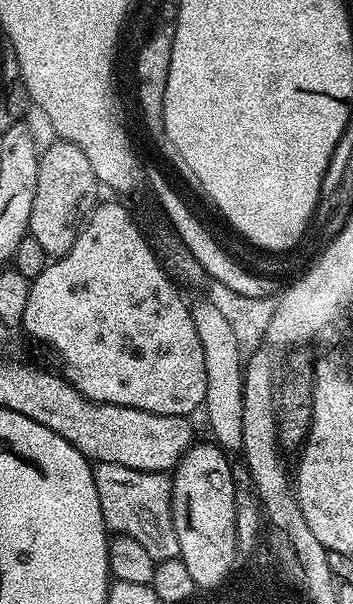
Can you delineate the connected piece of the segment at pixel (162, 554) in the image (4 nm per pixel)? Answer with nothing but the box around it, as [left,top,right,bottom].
[93,463,179,562]

